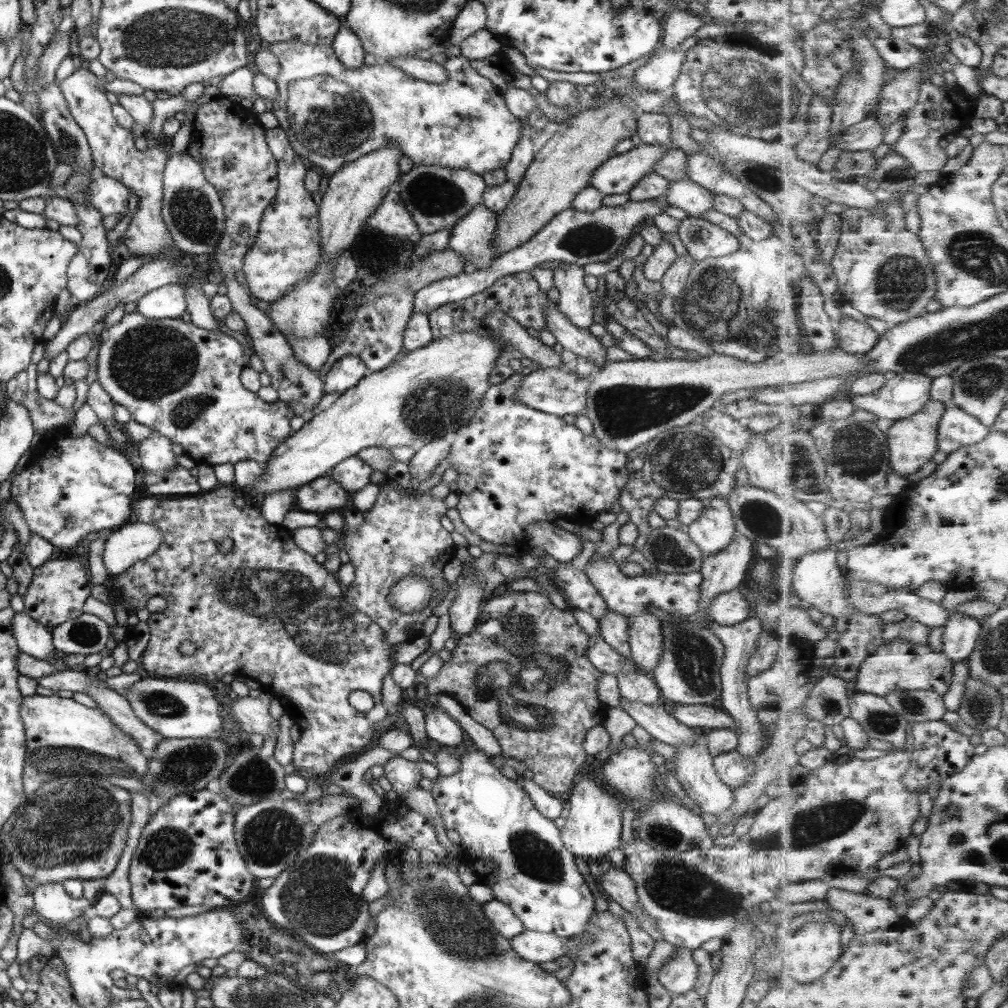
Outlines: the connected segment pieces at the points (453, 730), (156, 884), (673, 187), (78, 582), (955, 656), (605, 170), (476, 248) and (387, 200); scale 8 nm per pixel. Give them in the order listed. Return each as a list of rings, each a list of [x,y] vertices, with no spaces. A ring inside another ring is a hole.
[[[438,707],[424,708],[426,737],[439,745],[457,747],[464,744],[465,735],[459,725]]]
[[[205,788],[191,795],[171,798],[163,807],[156,808],[141,830],[128,868],[131,902],[140,914],[145,910],[169,910],[179,906],[229,906],[245,898],[253,886],[253,876],[245,870],[242,856],[233,844],[233,816],[235,808],[223,795]]]
[[[687,177],[668,181],[664,193],[666,206],[675,206],[686,212],[689,217],[699,217],[700,214],[712,208],[711,197],[713,194],[691,182]]]
[[[75,559],[46,560],[32,569],[33,576],[22,594],[23,612],[35,622],[50,630],[67,620],[77,618],[83,602],[89,596],[89,584],[85,568]]]
[[[954,612],[944,624],[941,652],[956,663],[967,661],[977,646],[981,631],[978,619]]]
[[[670,142],[653,146],[639,143],[623,154],[613,154],[593,169],[588,185],[602,197],[628,193],[642,176],[653,172],[654,162],[669,148]]]
[[[481,202],[450,228],[446,248],[464,258],[466,271],[483,270],[499,255],[490,250],[495,225],[496,214]]]
[[[394,188],[386,192],[375,210],[366,218],[366,227],[413,244],[423,235],[419,234]]]

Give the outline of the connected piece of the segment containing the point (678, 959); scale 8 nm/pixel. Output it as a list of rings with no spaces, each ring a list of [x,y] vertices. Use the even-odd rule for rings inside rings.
[[[680,948],[658,968],[657,980],[673,994],[691,992],[697,980],[697,966],[691,949]]]

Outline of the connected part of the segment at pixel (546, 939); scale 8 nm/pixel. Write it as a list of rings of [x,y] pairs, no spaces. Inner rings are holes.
[[[523,929],[508,941],[519,958],[535,964],[553,961],[565,954],[565,939],[551,933]]]

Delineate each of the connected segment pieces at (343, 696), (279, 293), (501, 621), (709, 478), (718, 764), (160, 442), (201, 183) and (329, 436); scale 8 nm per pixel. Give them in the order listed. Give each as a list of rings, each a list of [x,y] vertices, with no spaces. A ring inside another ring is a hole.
[[[218,485],[210,491],[199,492],[196,495],[185,497],[144,497],[135,502],[132,508],[137,522],[142,522],[158,529],[161,535],[161,542],[153,555],[145,558],[145,560],[134,562],[133,566],[128,566],[121,574],[113,575],[108,579],[107,585],[109,587],[108,590],[110,590],[110,603],[116,608],[118,615],[121,615],[122,618],[124,614],[141,610],[151,596],[160,596],[166,602],[166,607],[162,611],[150,614],[146,620],[150,630],[150,637],[140,656],[141,668],[151,676],[158,678],[194,679],[214,683],[224,674],[234,672],[241,677],[259,681],[262,689],[267,690],[274,698],[279,700],[284,713],[288,714],[293,724],[298,726],[300,735],[293,746],[292,765],[305,776],[320,779],[339,765],[339,762],[345,756],[355,754],[364,746],[369,745],[374,730],[371,726],[373,726],[374,722],[380,722],[386,716],[386,708],[382,704],[380,688],[382,678],[390,672],[391,666],[393,666],[392,660],[390,660],[390,654],[392,653],[390,648],[394,644],[387,644],[384,641],[382,630],[374,622],[371,622],[371,619],[367,618],[366,614],[355,610],[354,606],[351,606],[344,599],[343,586],[335,575],[329,574],[321,563],[315,562],[311,557],[303,553],[303,550],[295,546],[290,531],[281,525],[269,524],[261,516],[258,509],[240,504],[233,490],[226,486]],[[223,538],[229,538],[233,542],[231,550],[227,550],[227,552],[219,552],[217,550],[217,544]],[[183,640],[189,640],[189,642],[195,644],[196,649],[193,654],[181,654],[178,648]],[[353,690],[368,692],[373,700],[373,707],[366,712],[359,712],[351,707],[347,703],[347,696]]]
[[[278,126],[272,129],[264,129],[264,141],[276,162],[278,187],[268,211],[264,212],[260,218],[255,242],[252,243],[251,248],[245,253],[241,272],[245,275],[244,287],[249,296],[254,299],[254,302],[273,303],[281,299],[283,295],[293,291],[293,286],[299,285],[319,265],[320,238],[318,208],[311,199],[311,193],[307,192],[304,187],[307,164],[293,152],[285,133]]]
[[[505,590],[498,596],[483,601],[479,607],[472,631],[458,636],[455,646],[450,650],[450,658],[442,662],[441,668],[434,678],[427,680],[426,688],[436,695],[442,694],[447,699],[457,701],[466,710],[467,716],[491,732],[493,738],[497,741],[497,745],[501,748],[503,757],[516,759],[522,762],[527,770],[533,772],[532,782],[534,784],[537,784],[549,795],[566,795],[571,786],[573,786],[573,777],[585,760],[586,755],[581,750],[583,737],[590,728],[602,724],[607,710],[606,706],[598,701],[596,695],[596,682],[602,673],[587,660],[588,638],[588,634],[585,634],[580,626],[577,626],[570,609],[567,611],[557,609],[547,597],[543,597],[539,593]]]
[[[701,418],[686,426],[677,426],[674,429],[664,430],[653,440],[647,443],[646,451],[642,455],[643,465],[638,471],[631,470],[625,484],[619,491],[615,510],[623,510],[629,515],[637,529],[637,538],[633,541],[633,550],[641,552],[651,528],[647,524],[647,515],[652,512],[652,502],[659,497],[675,500],[684,498],[698,498],[700,501],[708,498],[725,498],[735,485],[735,471],[739,468],[740,456],[723,446],[708,430],[701,427]]]
[[[735,750],[730,752],[717,754],[712,758],[712,766],[719,781],[725,786],[731,788],[739,788],[747,782],[747,778],[753,774],[755,770],[755,761],[747,761],[743,759]]]
[[[152,430],[144,439],[139,441],[137,456],[140,470],[153,474],[163,474],[177,465],[171,452],[171,443],[156,430]]]
[[[186,151],[168,153],[162,172],[160,215],[181,253],[197,255],[213,252],[224,225],[222,203],[215,188],[205,180],[199,163]]]
[[[490,332],[490,334],[495,336],[485,336],[480,338],[479,335],[475,333],[456,333],[449,337],[438,339],[437,341],[431,340],[431,343],[428,343],[425,347],[420,347],[417,350],[409,351],[400,355],[397,357],[397,360],[393,361],[389,366],[384,367],[383,370],[371,372],[367,376],[360,378],[355,386],[345,389],[329,408],[306,419],[305,423],[299,428],[299,430],[294,433],[292,432],[285,440],[282,440],[277,446],[275,446],[271,451],[270,457],[263,464],[264,473],[256,480],[254,485],[245,488],[244,491],[253,496],[257,496],[257,494],[259,494],[259,496],[267,496],[268,494],[274,494],[280,490],[300,487],[316,478],[326,476],[336,464],[339,464],[339,462],[346,458],[356,456],[359,450],[365,447],[376,446],[379,448],[389,449],[392,446],[411,446],[417,438],[421,440],[421,444],[425,444],[427,439],[433,440],[436,436],[441,437],[454,434],[457,428],[465,426],[469,420],[471,420],[473,414],[475,414],[475,410],[481,406],[481,398],[483,398],[482,394],[489,386],[487,385],[487,375],[495,363],[499,361],[499,358],[506,356],[506,353],[509,352],[507,340],[502,340],[502,336],[497,336],[496,332]]]

